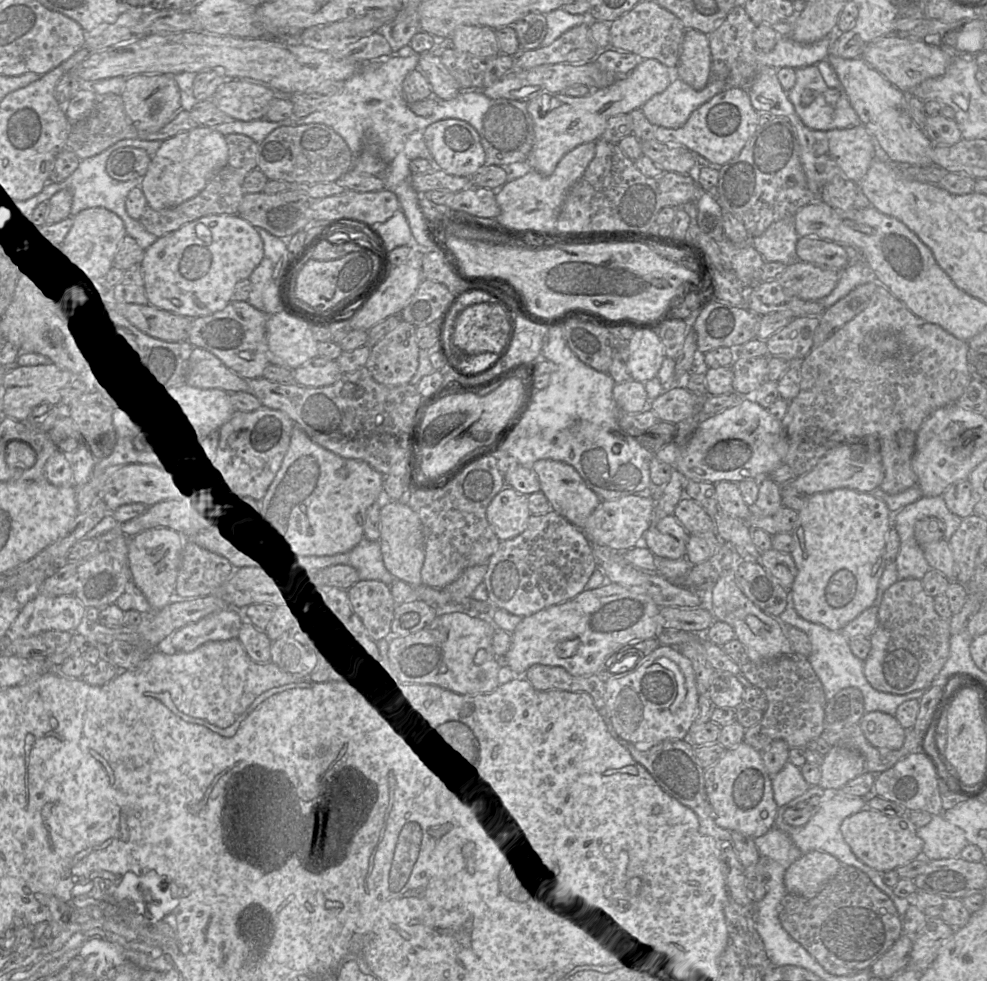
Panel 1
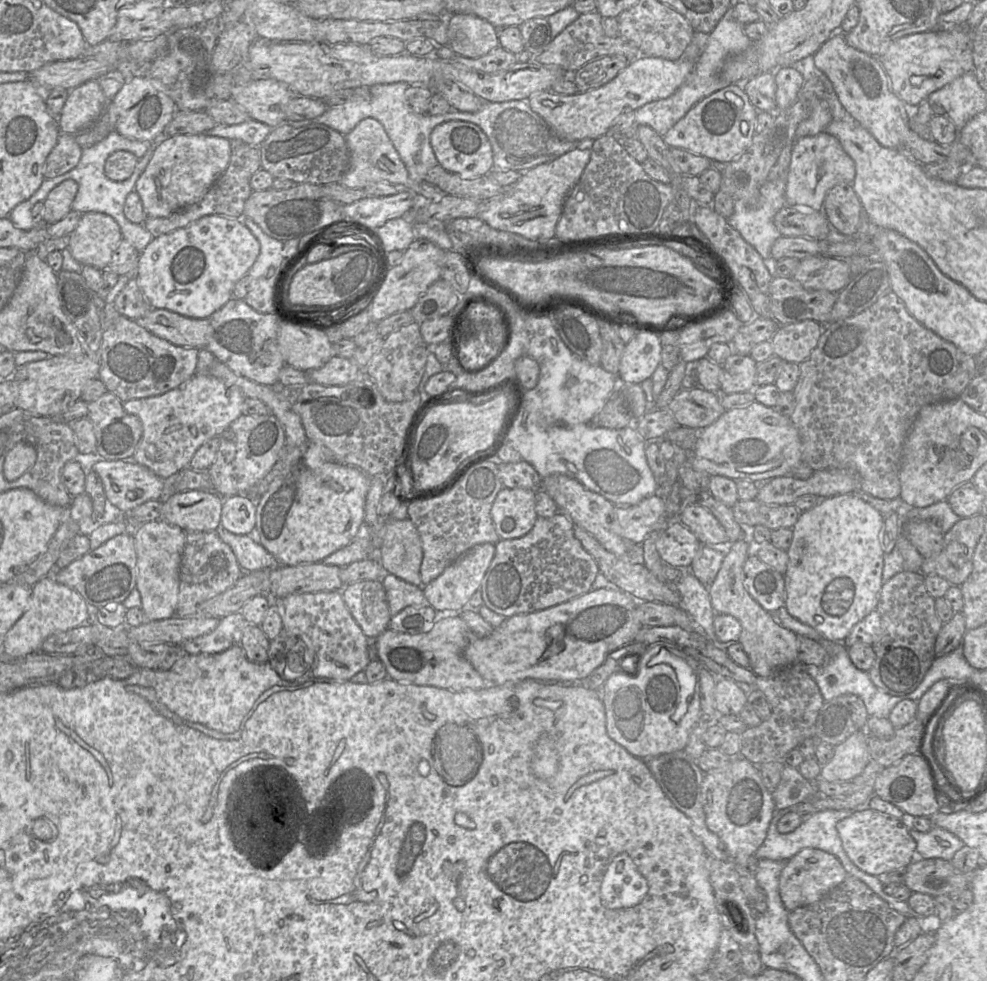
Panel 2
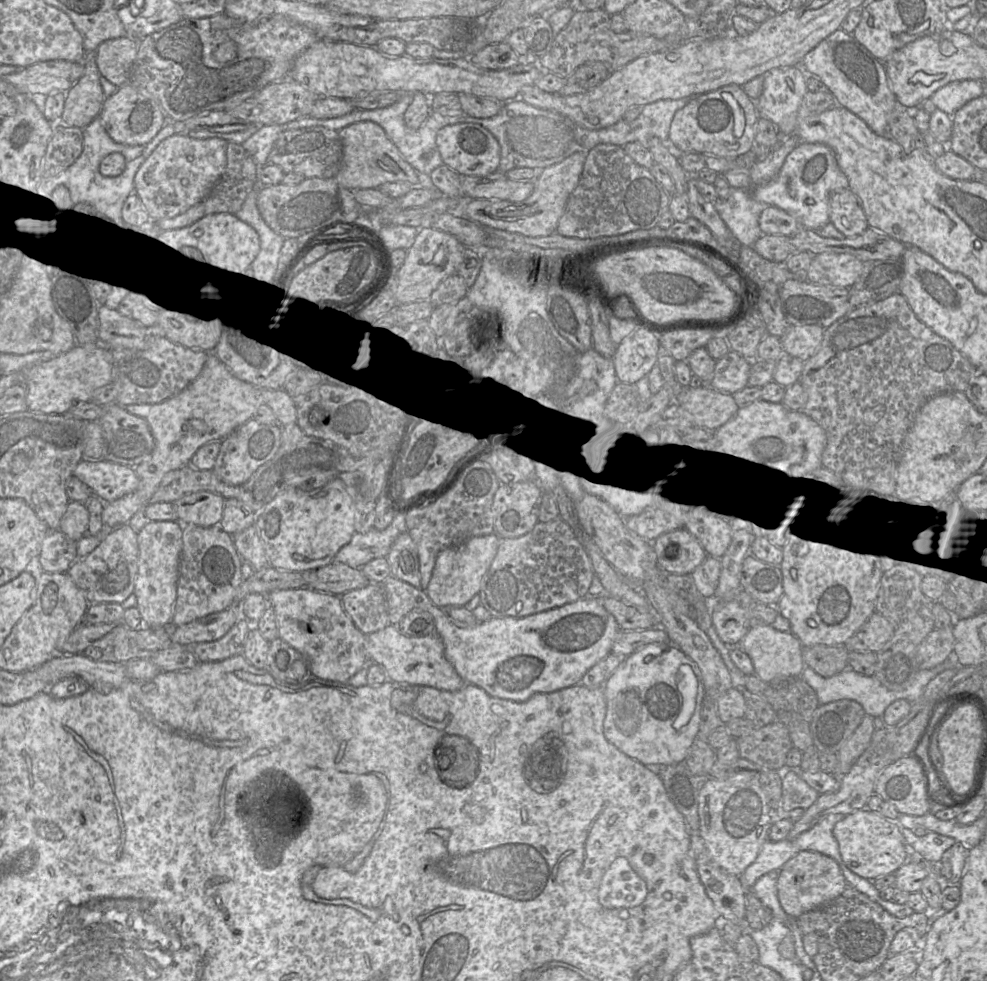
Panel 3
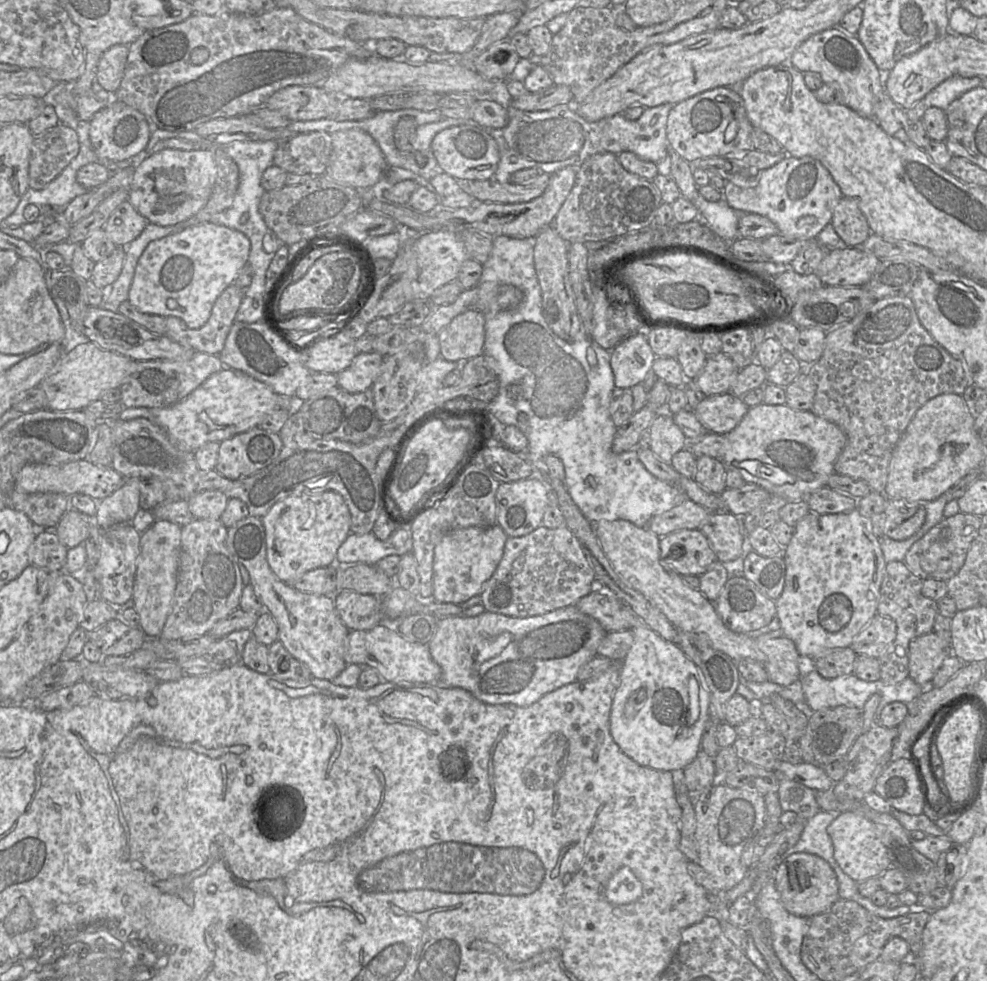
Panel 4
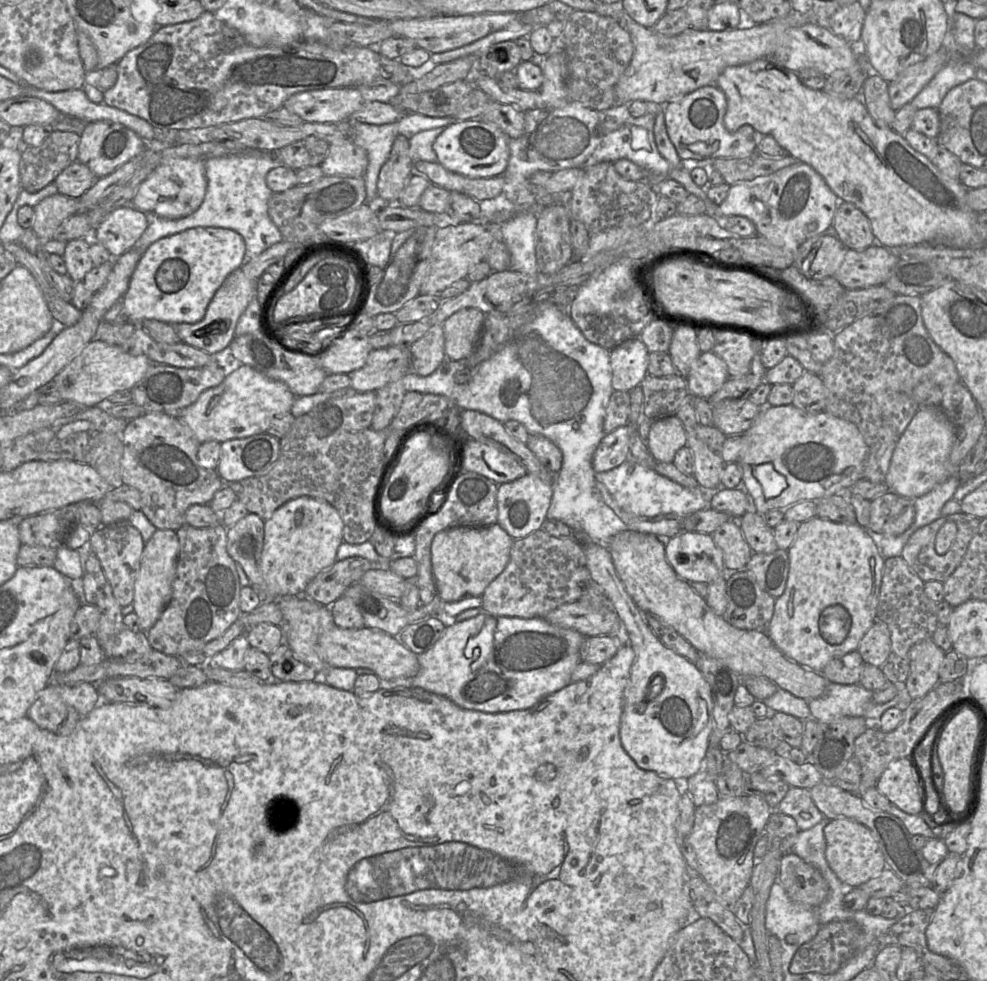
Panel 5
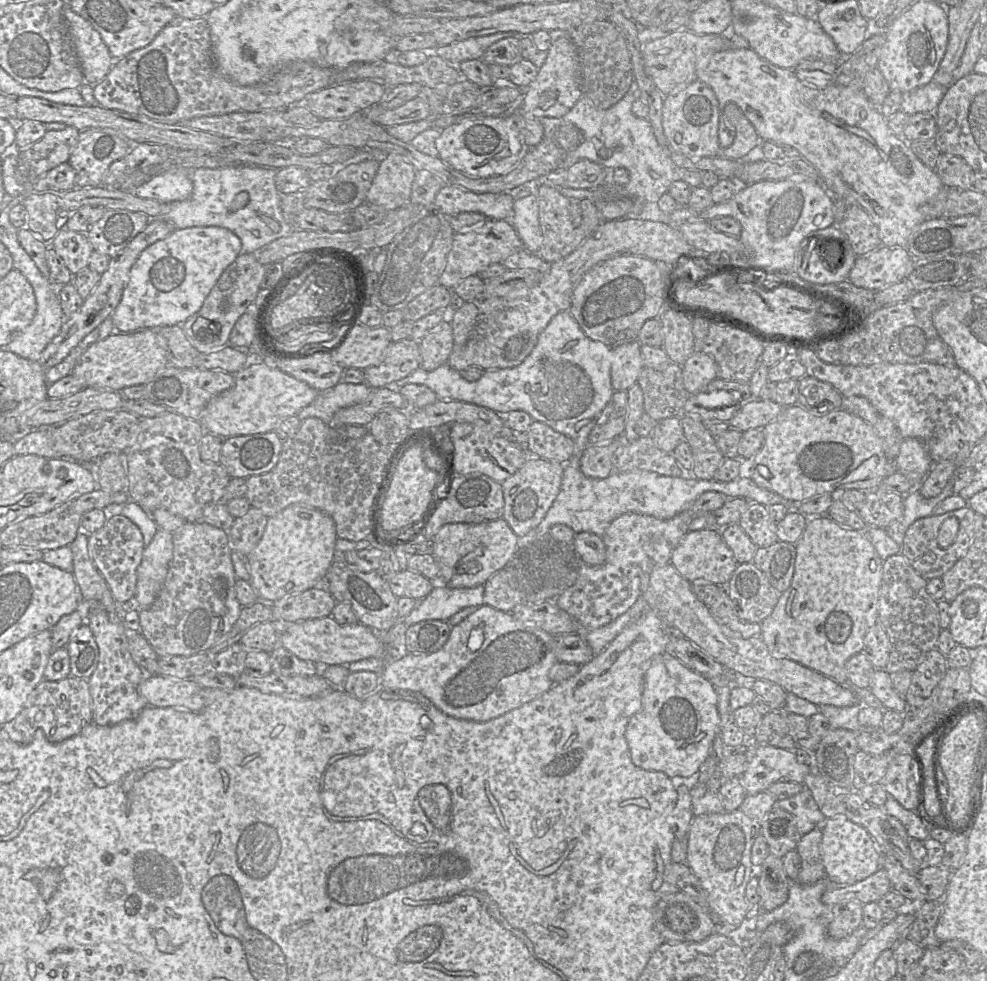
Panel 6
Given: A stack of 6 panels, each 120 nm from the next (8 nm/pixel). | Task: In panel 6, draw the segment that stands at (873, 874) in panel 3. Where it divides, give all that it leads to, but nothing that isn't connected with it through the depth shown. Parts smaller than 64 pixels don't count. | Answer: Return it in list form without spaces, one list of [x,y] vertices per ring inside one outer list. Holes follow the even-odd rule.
[[[843,815],[827,818],[822,825],[820,855],[826,878],[833,886],[848,886],[862,881],[880,868],[878,846],[868,831]]]

